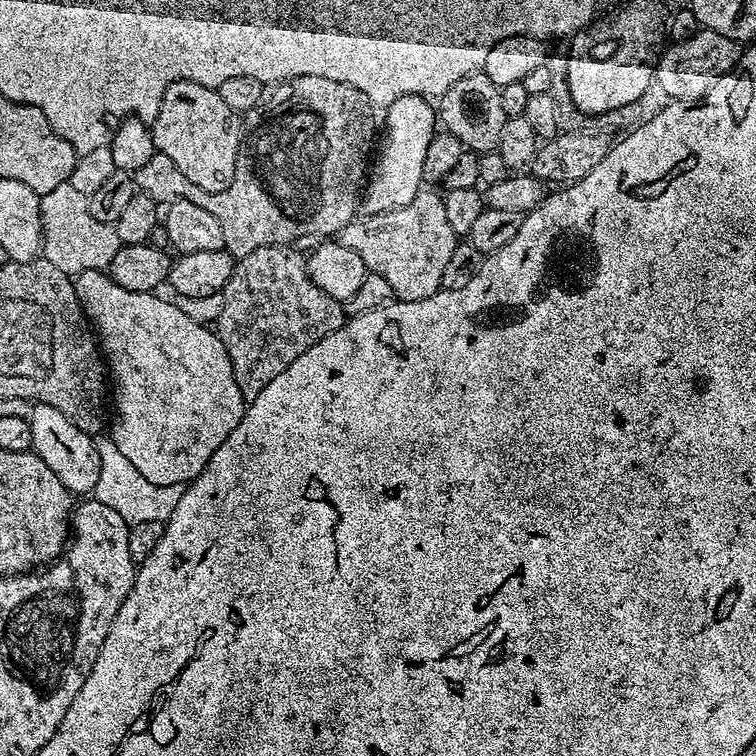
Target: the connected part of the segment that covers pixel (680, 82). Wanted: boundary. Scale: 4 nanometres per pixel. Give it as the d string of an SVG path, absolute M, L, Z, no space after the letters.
M709 28L698 30L690 38L669 43L659 53L654 69L655 87L660 87L668 95L669 101L695 104L704 99L705 94L716 85L718 78L727 76L735 68L741 51L741 45L735 40L714 34L714 30Z

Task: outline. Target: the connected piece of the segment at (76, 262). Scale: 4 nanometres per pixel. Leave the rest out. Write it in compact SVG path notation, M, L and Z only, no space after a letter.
M71 190L48 192L40 197L40 226L43 259L69 274L91 268L107 269L120 244L115 227L98 222L90 214L88 197Z

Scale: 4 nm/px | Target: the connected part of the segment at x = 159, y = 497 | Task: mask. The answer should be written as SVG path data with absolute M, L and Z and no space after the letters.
M97 435L95 442L100 465L94 498L102 502L102 506L110 506L110 510L122 514L129 526L138 522L168 521L170 514L174 514L174 506L178 506L178 498L182 498L185 485L158 486L154 482L146 482L146 478L142 478L142 474L138 474L138 470L134 470L133 464L124 457L122 450L118 450L111 435Z

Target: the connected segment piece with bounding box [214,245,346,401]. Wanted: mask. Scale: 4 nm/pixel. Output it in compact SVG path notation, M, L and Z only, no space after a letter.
M276 245L239 257L230 281L221 292L222 314L214 321L214 331L226 348L234 382L238 382L238 390L242 390L245 401L253 400L263 388L270 386L270 382L274 382L274 378L278 378L298 354L306 354L306 350L322 342L326 334L334 334L334 330L344 326L346 313L343 303L314 286L309 278L305 255L294 249L289 245Z

